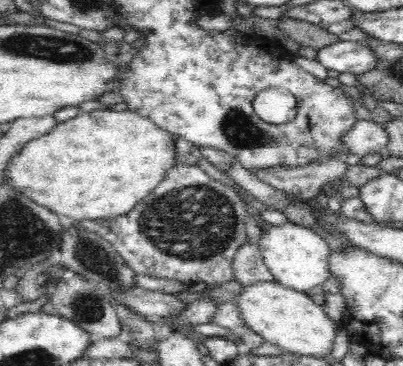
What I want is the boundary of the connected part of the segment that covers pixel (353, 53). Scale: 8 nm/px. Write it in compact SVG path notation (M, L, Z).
M336 41L320 47L317 50L316 60L327 70L334 69L339 73L349 72L357 75L377 65L372 46L373 44L356 41Z

